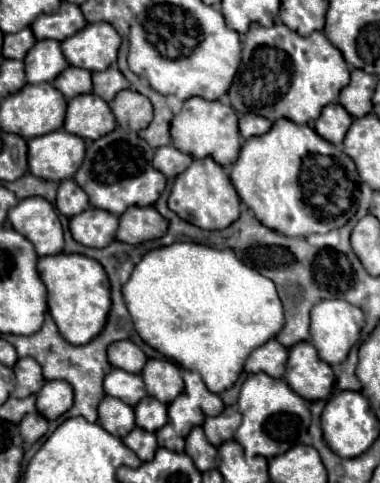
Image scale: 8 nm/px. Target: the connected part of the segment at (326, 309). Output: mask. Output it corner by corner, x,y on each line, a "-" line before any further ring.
324,299
316,303
310,311
310,339
316,347
320,359
324,359
328,365
338,365
348,357
348,351
354,347
354,343
362,335
364,327
364,313
360,307
350,305
348,301
340,299

